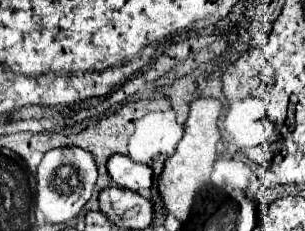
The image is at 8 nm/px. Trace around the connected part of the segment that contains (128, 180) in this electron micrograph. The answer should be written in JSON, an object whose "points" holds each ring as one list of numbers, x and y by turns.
{"points":[[113,154,107,160,107,172,119,188,127,188,133,192,149,190,153,184,151,166,137,164,129,156,123,156,123,154]]}

